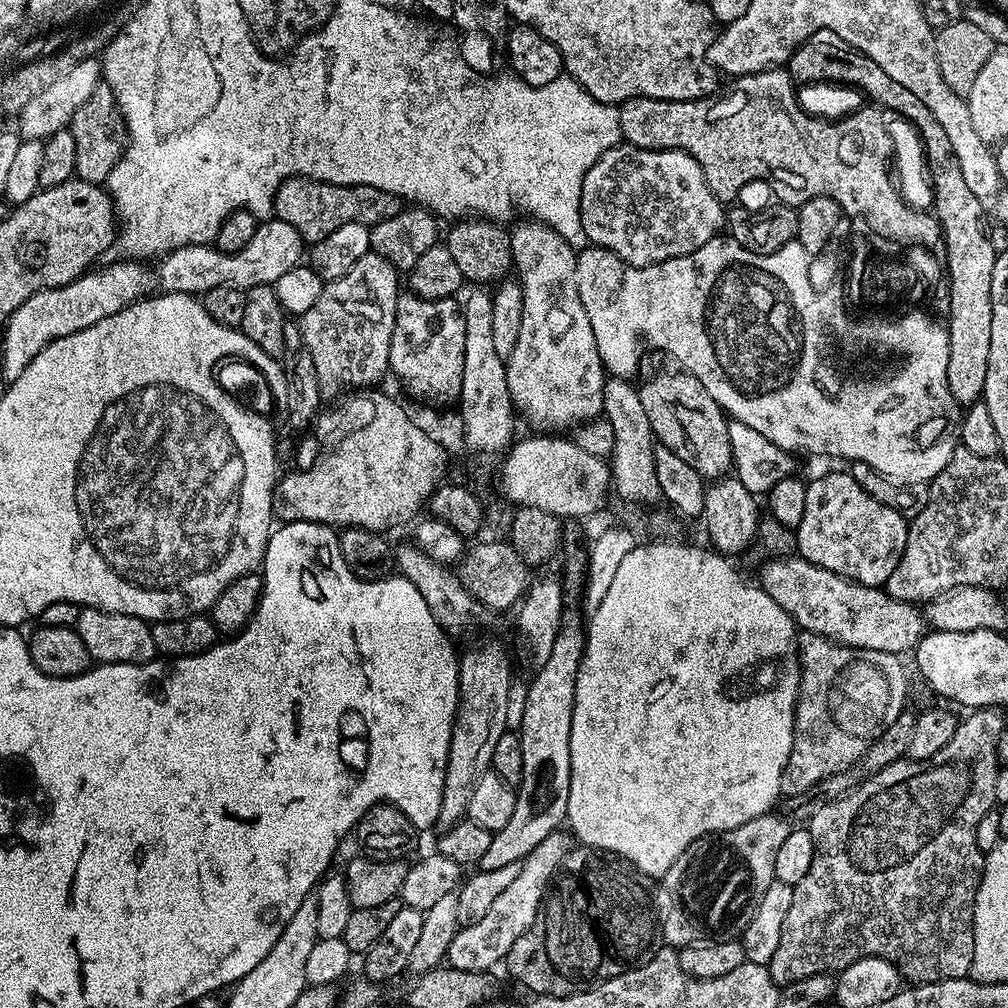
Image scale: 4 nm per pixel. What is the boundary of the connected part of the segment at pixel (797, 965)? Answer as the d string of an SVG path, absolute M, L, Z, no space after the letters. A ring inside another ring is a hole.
M982 708L972 710L968 716L959 721L954 730L954 738L934 754L929 760L910 760L907 758L894 761L892 765L873 771L865 784L857 783L855 787L836 799L829 799L820 808L812 812L806 827L814 838L814 862L810 862L810 871L802 882L794 885L794 903L786 913L786 923L782 925L782 938L778 941L778 951L774 958L770 958L767 970L775 984L786 985L795 980L810 978L819 972L839 974L846 966L858 962L858 958L877 956L886 958L898 969L901 977L909 985L937 984L943 980L962 980L972 971L974 962L974 930L972 929L972 915L976 891L984 873L985 853L980 851L976 841L978 822L986 818L986 814L997 807L994 798L994 778L998 778L1001 762L996 757L998 738L1006 727L1006 720L999 716L996 708Z

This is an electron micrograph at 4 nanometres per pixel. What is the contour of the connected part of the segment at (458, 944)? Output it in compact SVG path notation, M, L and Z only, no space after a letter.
M557 830L543 838L533 852L521 860L514 882L510 882L510 886L506 886L506 890L498 894L498 899L490 905L490 910L486 910L486 914L482 914L478 922L457 927L448 946L447 967L463 972L487 973L492 970L488 968L494 967L499 960L501 963L507 957L510 946L514 946L514 942L518 942L518 938L522 938L522 934L530 930L540 909L540 903L544 900L544 894L560 868L562 858L566 858L566 854L573 847L569 833L564 830Z

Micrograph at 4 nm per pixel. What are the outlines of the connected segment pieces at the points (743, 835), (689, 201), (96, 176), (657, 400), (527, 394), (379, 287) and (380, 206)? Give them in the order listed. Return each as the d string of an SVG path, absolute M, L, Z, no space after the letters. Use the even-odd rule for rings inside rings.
M776 815L759 816L742 826L738 826L734 830L714 832L711 836L703 836L695 840L690 846L686 846L686 850L682 850L682 854L678 854L678 862L674 862L674 866L670 866L670 870L666 870L666 874L659 877L658 884L660 884L660 889L655 889L654 892L658 932L665 945L679 950L685 948L690 942L698 942L699 940L727 940L729 938L736 938L746 930L750 918L754 918L754 910L758 906L758 902L762 902L762 894L766 894L766 886L770 886L770 882L776 879L774 874L774 857L778 855L778 849L782 847L782 842L786 842L786 834L790 834L793 830L791 823L787 824L782 817Z
M621 142L615 148L606 150L606 154L602 154L602 158L598 158L598 162L594 162L594 166L590 166L590 170L582 182L580 213L582 214L582 230L586 230L588 244L597 248L605 248L614 254L618 254L618 258L622 258L627 264L632 264L635 268L658 266L670 258L678 258L679 256L690 254L694 250L706 246L706 242L717 239L719 232L716 231L719 230L720 223L724 220L724 212L720 208L723 208L722 201L710 190L710 186L702 174L702 166L698 166L698 162L689 152L680 152L677 148L646 150L645 148L636 148L633 144L627 142Z
M101 82L94 90L94 94L90 94L90 98L86 98L82 106L78 106L70 130L74 134L78 154L74 157L76 176L91 184L103 185L110 170L114 170L114 166L120 161L126 147L124 115L120 113L120 107L114 98L114 90L110 90L108 84Z
M687 371L664 372L661 376L652 376L644 385L639 385L642 410L646 410L646 418L650 418L652 435L663 447L674 450L682 462L694 466L698 475L705 478L724 478L732 468L732 451L730 450L730 434L728 433L729 417L722 411L716 398L702 386L699 375Z
M524 218L524 221L510 232L512 238L512 262L515 271L518 273L518 279L524 290L524 305L522 306L522 326L518 329L518 340L514 342L514 350L506 357L508 373L506 374L506 382L508 389L512 395L512 403L515 411L521 417L525 416L530 423L533 424L533 429L539 430L544 434L556 434L560 428L572 430L577 425L584 424L588 421L597 419L604 410L604 381L606 379L606 369L600 360L598 354L598 346L594 342L594 330L590 330L590 318L586 318L586 306L582 306L582 298L578 294L578 282L576 281L576 258L578 255L577 249L570 247L566 241L554 231L553 228L547 228L545 224L539 220Z
M369 250L342 278L327 281L314 306L299 317L301 338L314 360L324 398L340 398L353 390L371 389L379 385L376 383L384 375L389 375L390 338L394 334L396 303L401 295L398 269Z
M292 176L284 180L276 191L275 219L290 222L294 230L309 245L317 244L326 234L334 234L343 224L367 224L369 226L394 218L402 211L401 197L393 192L383 192L365 184L327 184L325 180L310 180Z

